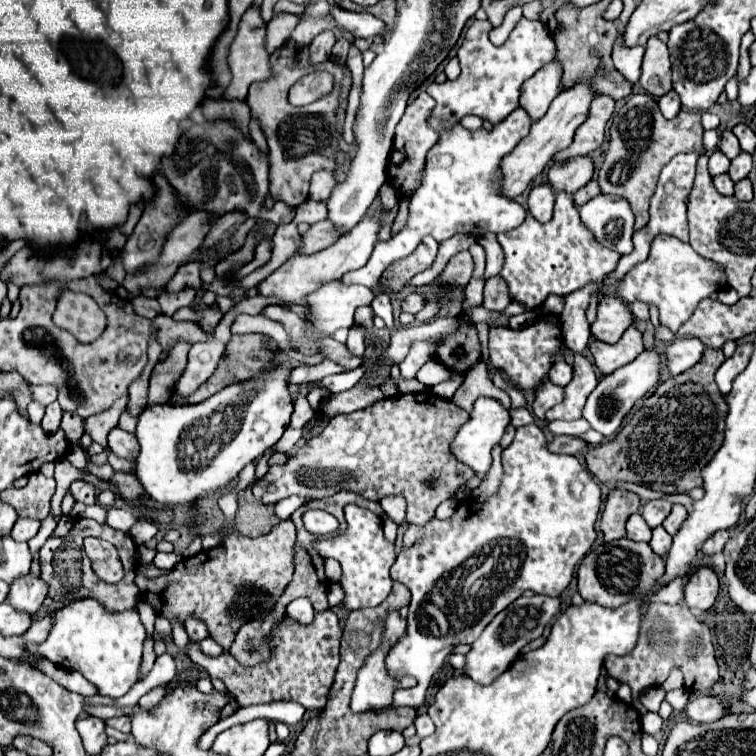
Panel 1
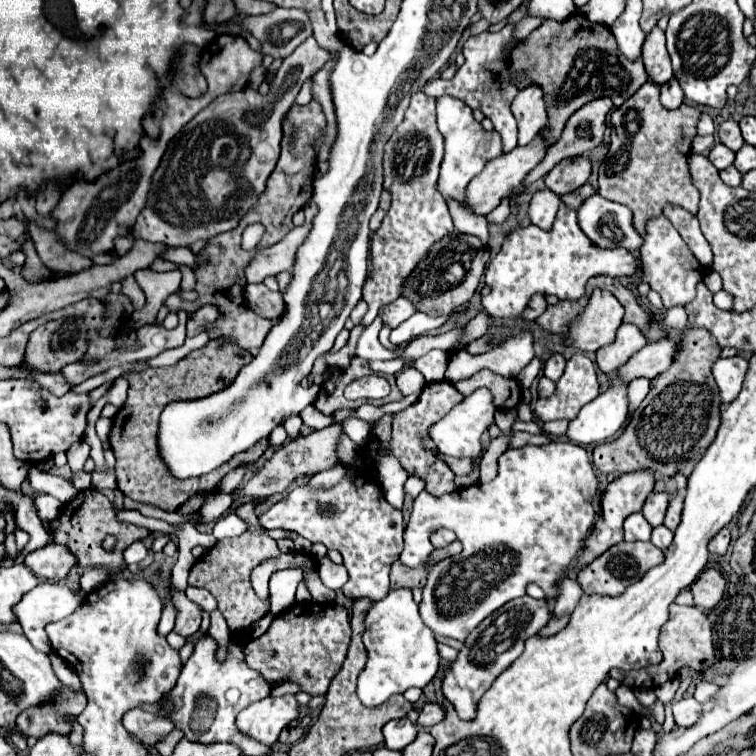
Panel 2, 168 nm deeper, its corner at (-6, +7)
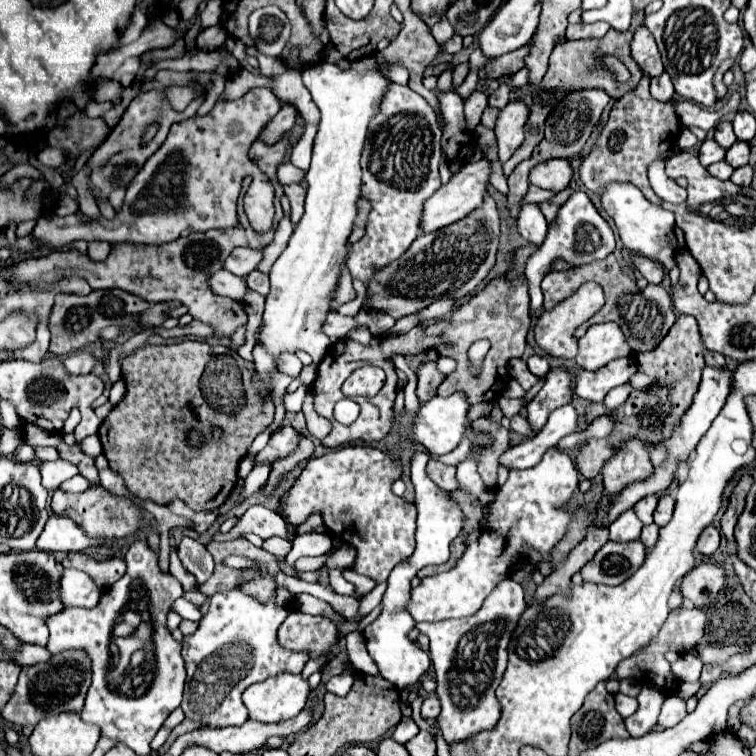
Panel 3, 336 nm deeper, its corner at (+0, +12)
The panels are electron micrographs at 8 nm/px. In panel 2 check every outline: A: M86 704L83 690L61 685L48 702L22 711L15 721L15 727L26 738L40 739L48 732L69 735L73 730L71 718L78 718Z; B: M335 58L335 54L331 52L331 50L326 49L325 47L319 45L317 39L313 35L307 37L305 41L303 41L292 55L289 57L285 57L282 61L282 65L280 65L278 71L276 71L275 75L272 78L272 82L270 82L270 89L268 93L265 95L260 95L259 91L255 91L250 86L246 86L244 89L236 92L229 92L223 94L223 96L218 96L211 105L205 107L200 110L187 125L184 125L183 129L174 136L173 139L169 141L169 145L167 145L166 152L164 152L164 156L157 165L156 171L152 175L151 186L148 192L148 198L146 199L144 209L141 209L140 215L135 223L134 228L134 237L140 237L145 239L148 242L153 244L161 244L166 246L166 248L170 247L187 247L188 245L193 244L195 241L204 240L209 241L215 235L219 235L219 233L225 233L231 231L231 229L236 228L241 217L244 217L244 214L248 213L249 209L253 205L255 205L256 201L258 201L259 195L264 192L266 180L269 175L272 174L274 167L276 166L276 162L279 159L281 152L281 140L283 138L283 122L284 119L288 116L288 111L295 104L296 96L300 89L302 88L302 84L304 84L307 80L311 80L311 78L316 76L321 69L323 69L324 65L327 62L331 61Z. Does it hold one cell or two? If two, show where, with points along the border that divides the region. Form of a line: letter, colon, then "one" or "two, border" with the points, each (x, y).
A: one
B: one

